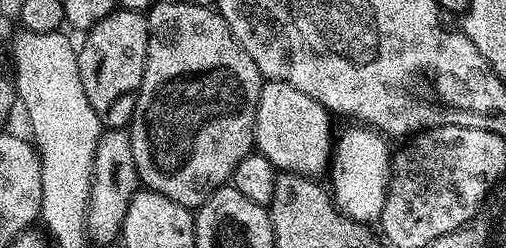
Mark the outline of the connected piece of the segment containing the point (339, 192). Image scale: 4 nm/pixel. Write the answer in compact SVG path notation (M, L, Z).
M350 126L354 128L350 128L346 133L343 134L342 137L337 137L336 143L332 148L332 168L334 164L334 196L332 192L332 203L335 208L338 209L339 212L342 213L343 216L350 216L353 220L360 220L363 222L374 222L381 217L382 214L382 206L383 202L386 200L386 186L388 183L388 171L389 171L389 160L391 158L392 152L391 149L386 149L387 141L384 139L383 133L369 127L369 126Z

